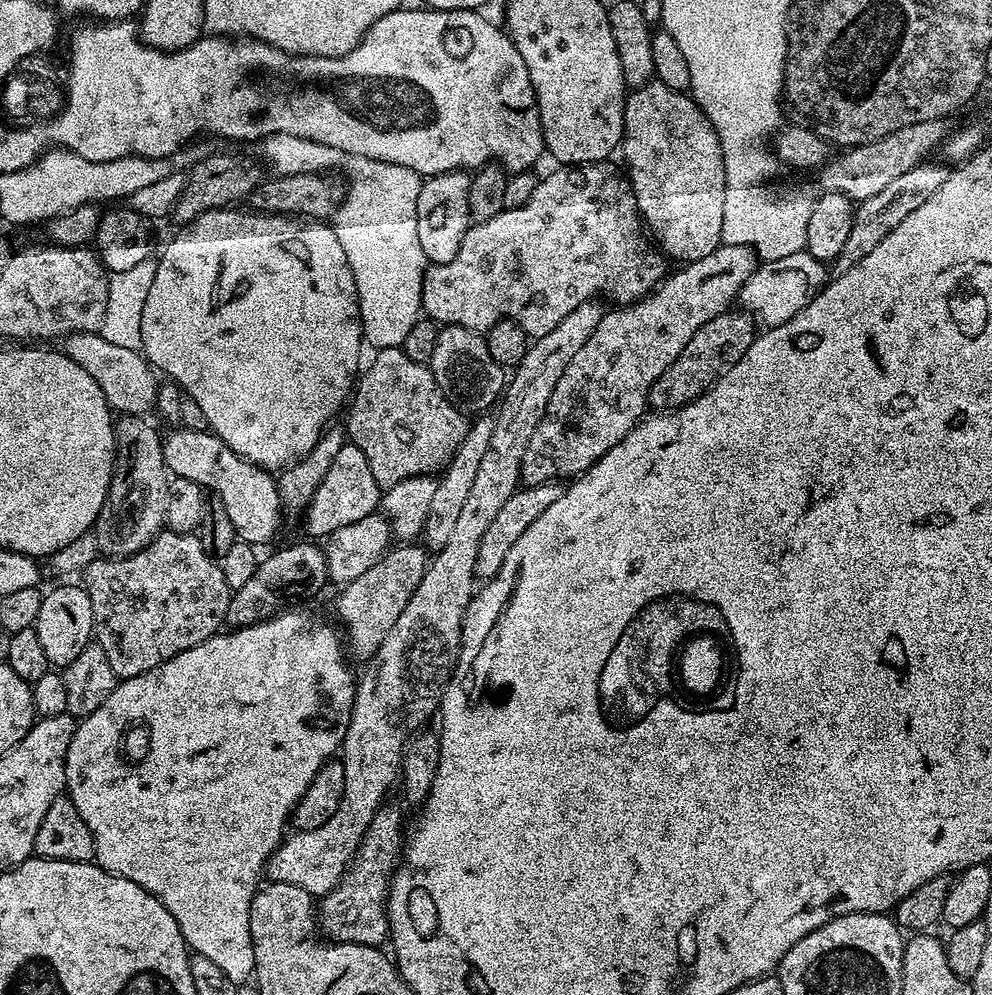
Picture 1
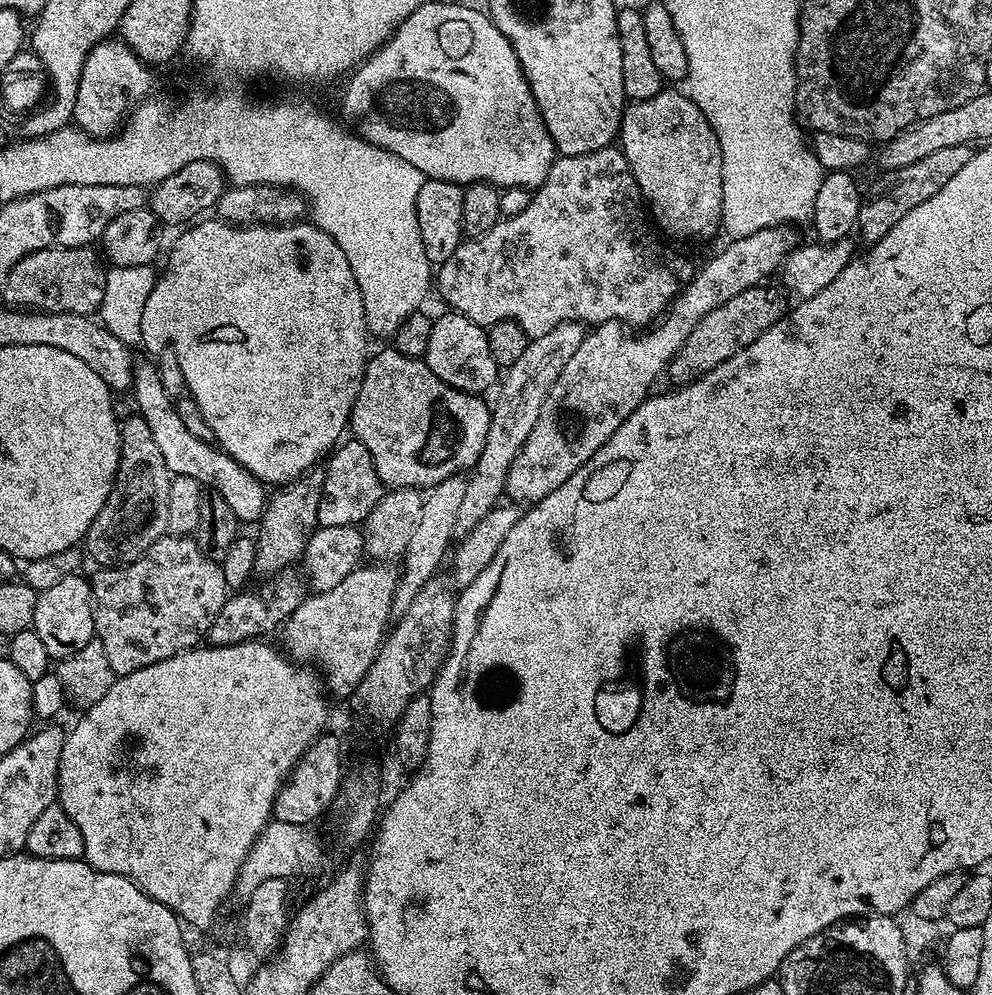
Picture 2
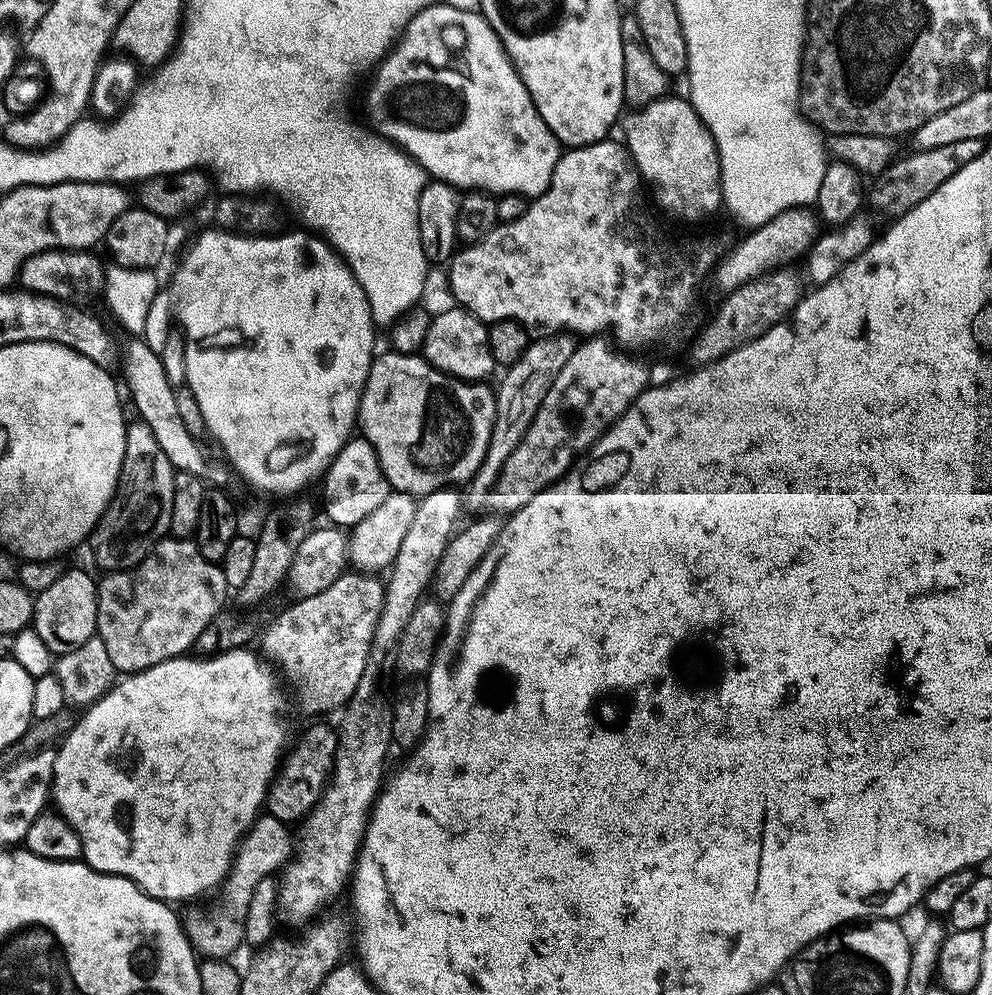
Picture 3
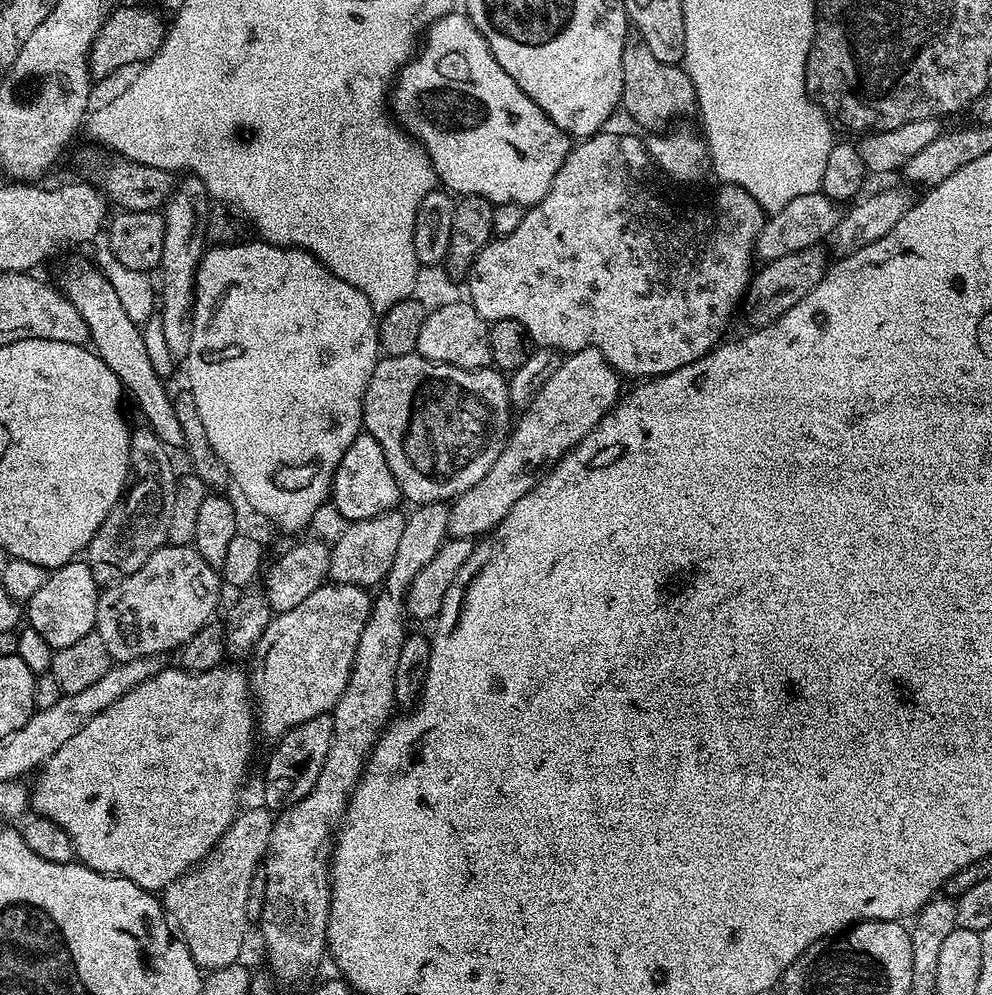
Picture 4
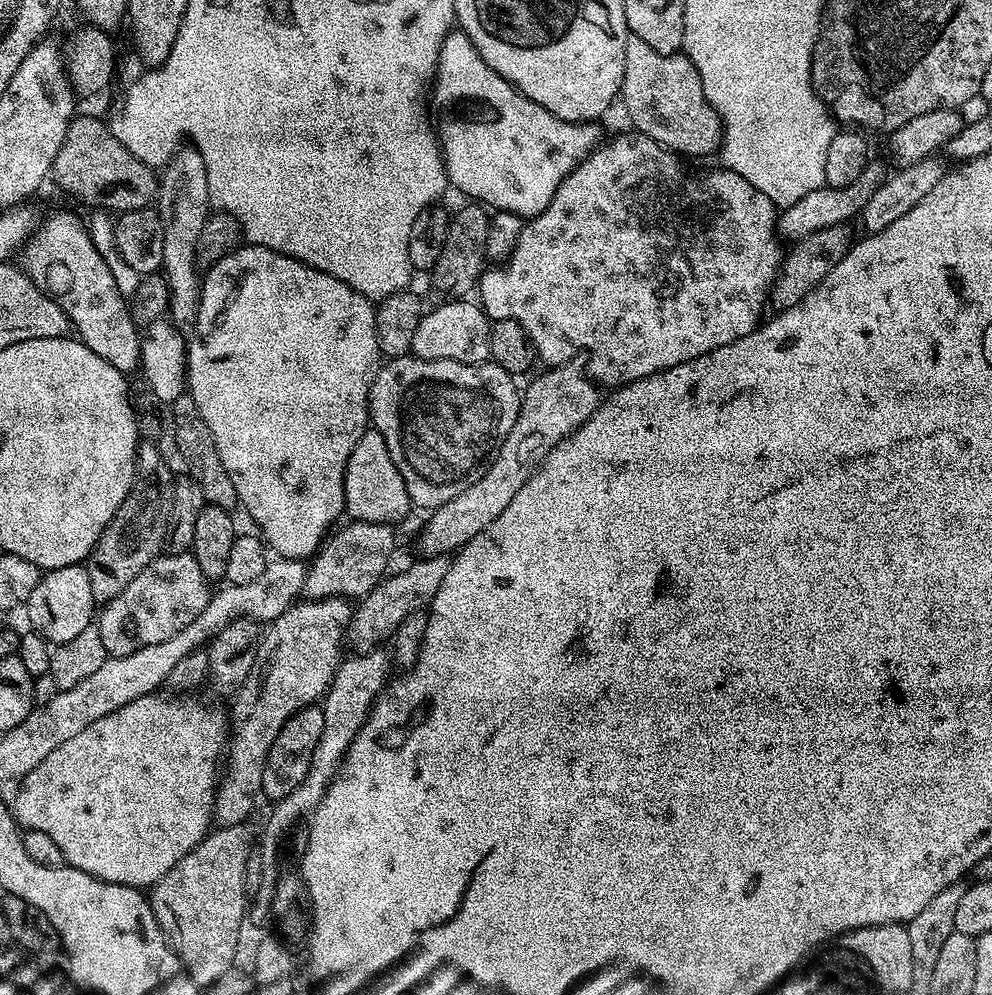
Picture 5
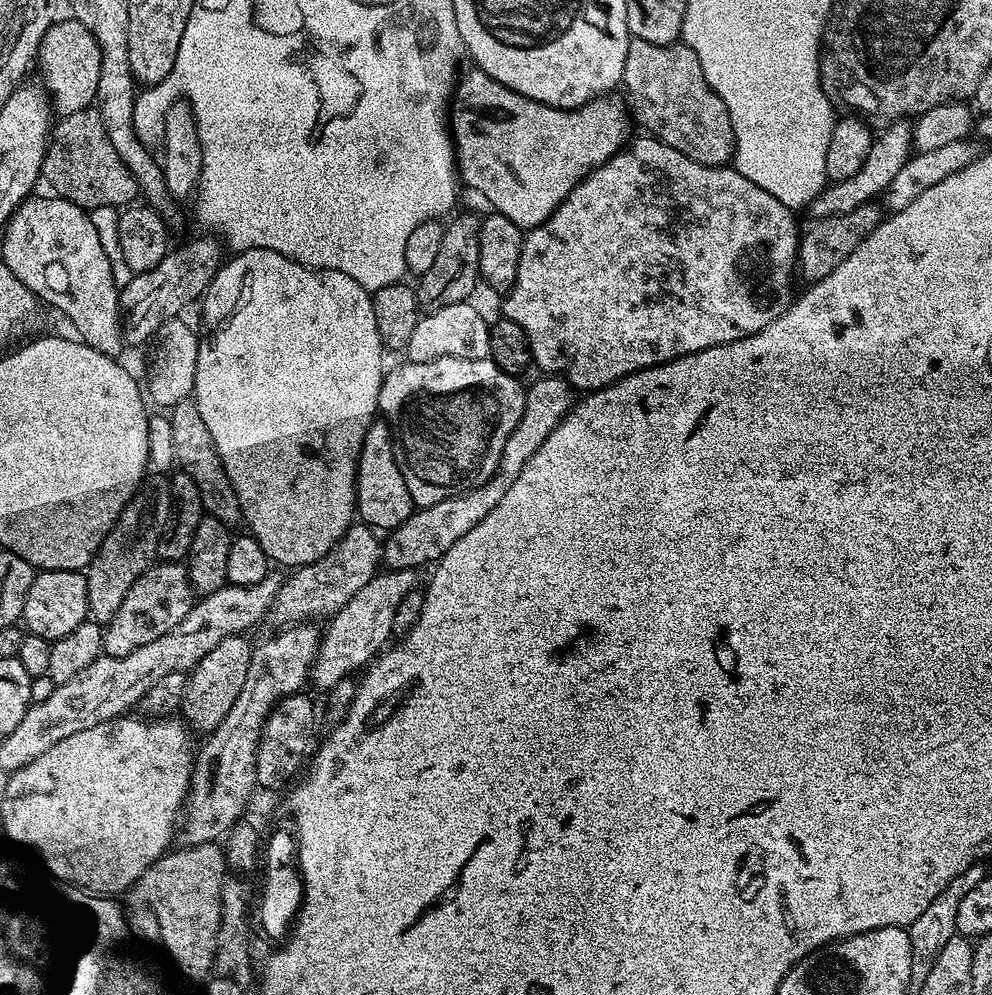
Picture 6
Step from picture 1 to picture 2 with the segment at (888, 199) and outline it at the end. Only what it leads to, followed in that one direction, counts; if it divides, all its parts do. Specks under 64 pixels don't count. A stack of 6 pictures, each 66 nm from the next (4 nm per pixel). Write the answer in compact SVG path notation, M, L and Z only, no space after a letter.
M968 144L962 146L948 146L920 158L910 166L900 167L898 170L884 172L881 179L871 188L870 196L861 203L857 231L860 232L867 245L874 245L886 236L915 206L928 201L950 180L958 174L958 170L972 160L973 147Z

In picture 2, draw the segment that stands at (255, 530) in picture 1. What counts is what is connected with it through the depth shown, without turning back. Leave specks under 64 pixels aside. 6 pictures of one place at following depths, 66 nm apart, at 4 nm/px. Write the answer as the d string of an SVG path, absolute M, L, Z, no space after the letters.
M155 363L135 365L132 373L132 388L134 393L136 392L135 411L146 422L146 426L150 426L150 435L153 436L154 443L162 453L162 458L166 458L168 471L173 476L198 478L201 485L222 494L222 498L226 498L230 510L234 510L234 514L240 521L259 521L264 515L265 485L257 476L247 472L223 448L202 438L194 438L194 434L190 434L190 430L182 426L182 418L178 418L174 400L168 397L166 390L163 389Z

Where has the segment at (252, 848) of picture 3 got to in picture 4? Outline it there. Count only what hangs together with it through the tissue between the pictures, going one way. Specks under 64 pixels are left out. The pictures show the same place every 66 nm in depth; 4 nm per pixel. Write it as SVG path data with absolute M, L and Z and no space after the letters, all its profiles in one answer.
M264 806L245 807L236 817L236 821L226 830L226 834L215 848L212 855L199 866L180 876L162 892L164 911L179 939L190 950L194 962L201 970L211 970L230 966L241 959L240 951L244 948L244 935L248 932L248 899L252 896L252 879L257 879L258 869L268 855L268 843L272 833L273 813Z

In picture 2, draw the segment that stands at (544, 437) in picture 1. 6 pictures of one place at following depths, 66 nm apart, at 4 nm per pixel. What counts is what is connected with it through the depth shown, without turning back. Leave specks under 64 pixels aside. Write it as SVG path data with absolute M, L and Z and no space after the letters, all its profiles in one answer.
M776 224L773 228L729 239L729 244L717 256L710 257L693 271L692 281L684 285L668 311L647 330L637 331L640 332L637 336L619 320L595 325L570 362L566 362L562 374L558 374L558 382L550 386L550 394L546 394L546 402L542 402L542 414L538 414L538 422L534 422L534 430L530 430L530 438L526 438L526 446L522 446L518 458L510 462L504 487L507 499L512 502L541 500L577 472L608 441L610 434L638 410L641 402L648 399L653 391L652 383L680 353L680 347L690 338L690 330L694 330L710 310L722 306L722 302L730 302L730 298L742 294L742 290L763 285L764 279L783 265L786 257L798 247L792 228L795 227Z

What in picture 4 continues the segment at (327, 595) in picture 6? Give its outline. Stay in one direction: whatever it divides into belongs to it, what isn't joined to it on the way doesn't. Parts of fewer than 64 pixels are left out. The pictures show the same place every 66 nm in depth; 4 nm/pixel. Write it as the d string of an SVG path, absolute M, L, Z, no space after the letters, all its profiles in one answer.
M393 510L369 520L351 521L345 527L348 529L337 538L336 545L331 545L329 577L338 584L353 584L369 590L383 585L388 571L392 569L394 553L398 550L398 541L402 538L405 519L403 511L400 513L400 510Z

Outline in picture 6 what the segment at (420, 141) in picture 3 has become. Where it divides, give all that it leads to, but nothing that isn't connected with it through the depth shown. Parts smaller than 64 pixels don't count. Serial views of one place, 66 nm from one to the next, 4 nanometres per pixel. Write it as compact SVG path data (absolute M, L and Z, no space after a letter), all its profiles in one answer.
M481 68L469 69L457 79L450 101L458 176L521 230L549 220L580 180L629 143L629 109L613 98L597 98L581 108L555 108L494 82Z

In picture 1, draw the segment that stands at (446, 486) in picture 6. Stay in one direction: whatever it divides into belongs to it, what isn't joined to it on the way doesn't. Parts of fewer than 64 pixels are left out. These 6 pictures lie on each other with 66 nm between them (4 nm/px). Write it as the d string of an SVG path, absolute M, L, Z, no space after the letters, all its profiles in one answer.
M382 348L375 355L351 393L346 436L366 454L374 482L386 490L406 478L447 468L454 446L464 441L470 424L440 389L431 367L411 361L400 348Z

